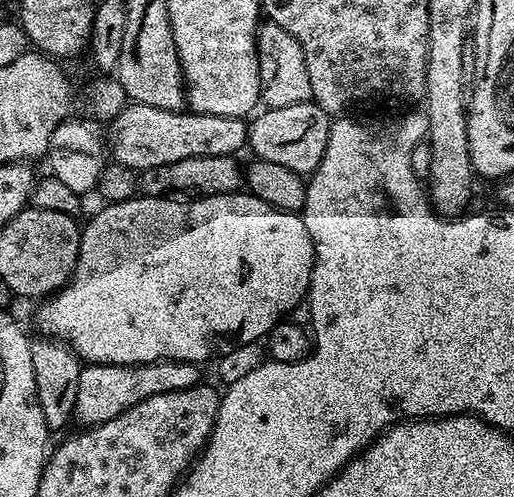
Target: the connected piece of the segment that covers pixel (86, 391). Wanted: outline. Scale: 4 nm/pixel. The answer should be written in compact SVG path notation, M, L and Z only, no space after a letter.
M174 359L134 366L104 365L102 363L85 365L80 369L73 421L79 422L79 427L82 428L99 426L152 396L190 390L199 385L201 381L199 370L201 369L193 362Z

